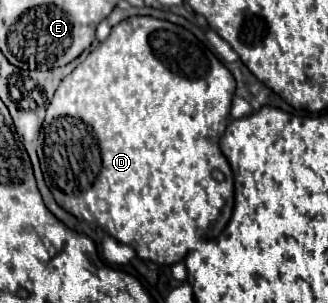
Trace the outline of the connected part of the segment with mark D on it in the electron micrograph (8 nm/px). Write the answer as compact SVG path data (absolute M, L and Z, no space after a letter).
M133 16L115 24L111 28L109 38L101 42L93 52L89 52L89 56L69 76L61 80L51 104L47 106L47 116L43 122L43 132L47 140L39 160L45 182L53 192L57 204L80 220L99 224L115 240L133 246L137 256L143 260L151 260L157 264L177 264L185 260L185 256L191 250L195 250L199 240L217 238L233 214L233 172L227 158L219 150L219 138L229 122L233 92L235 92L235 80L231 72L219 62L219 58L211 52L207 44L197 40L183 26L151 16Z

